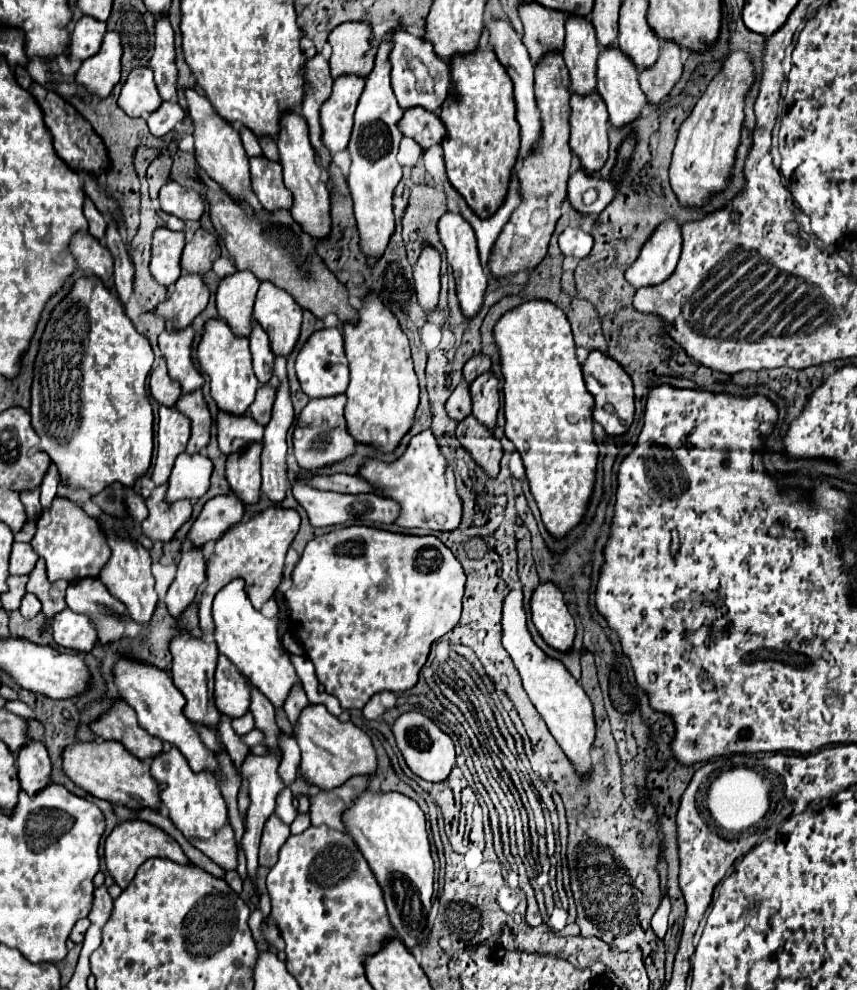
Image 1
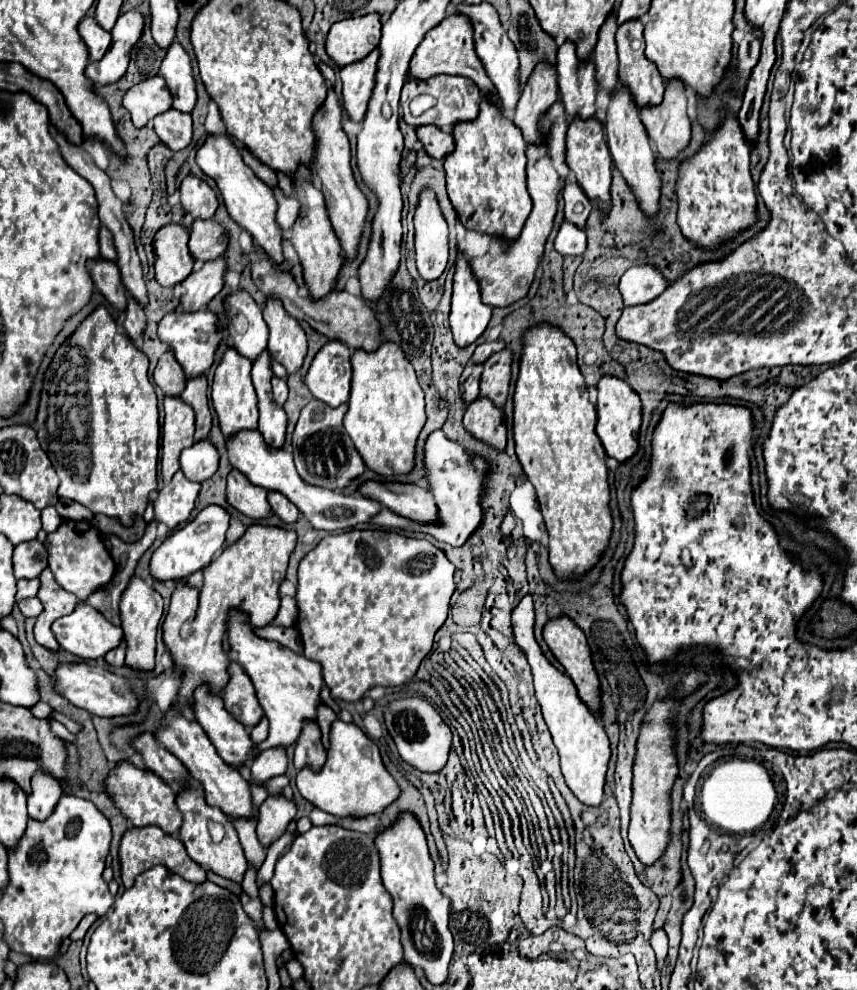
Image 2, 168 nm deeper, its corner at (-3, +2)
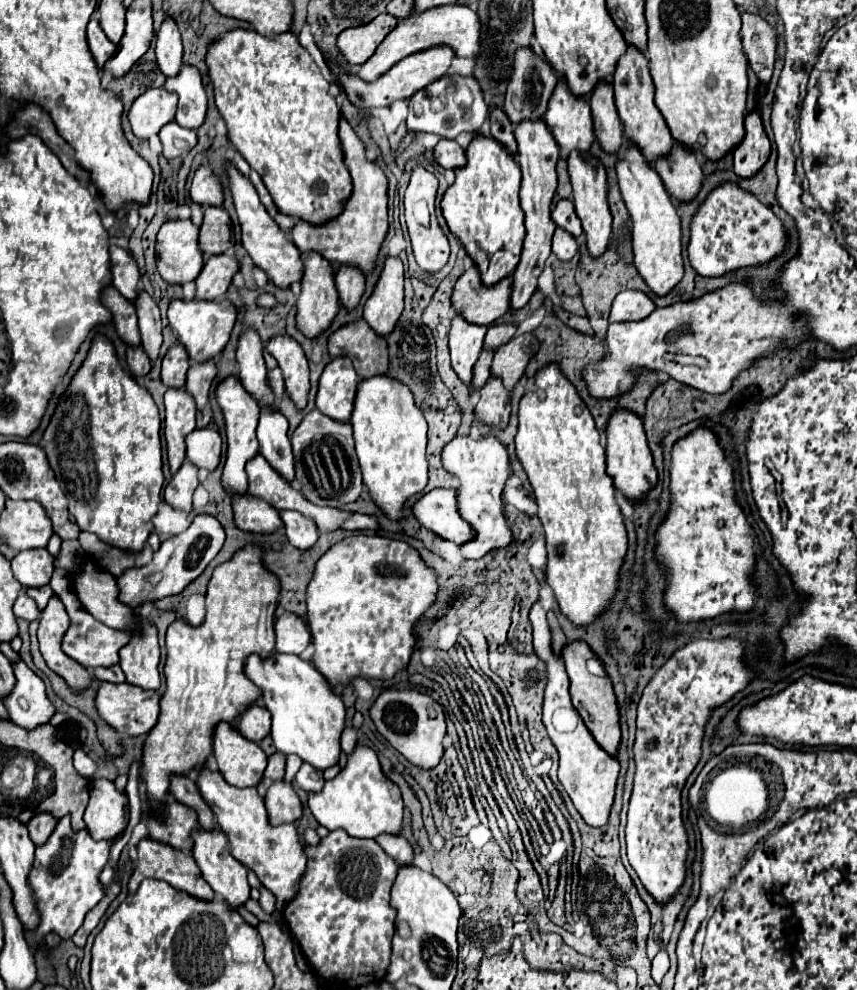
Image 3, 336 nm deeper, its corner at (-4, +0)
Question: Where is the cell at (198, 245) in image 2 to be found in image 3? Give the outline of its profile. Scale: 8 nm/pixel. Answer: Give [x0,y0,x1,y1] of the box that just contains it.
[200,208,232,256]

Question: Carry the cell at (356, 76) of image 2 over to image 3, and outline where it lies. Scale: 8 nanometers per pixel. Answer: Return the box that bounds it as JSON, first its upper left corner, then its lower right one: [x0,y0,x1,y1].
[358,4,480,82]

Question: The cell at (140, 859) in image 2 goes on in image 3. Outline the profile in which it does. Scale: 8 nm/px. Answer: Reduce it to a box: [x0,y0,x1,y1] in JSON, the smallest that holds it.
[128,838,214,900]

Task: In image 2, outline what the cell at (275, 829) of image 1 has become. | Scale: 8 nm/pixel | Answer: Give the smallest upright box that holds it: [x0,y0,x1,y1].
[257,796,295,848]

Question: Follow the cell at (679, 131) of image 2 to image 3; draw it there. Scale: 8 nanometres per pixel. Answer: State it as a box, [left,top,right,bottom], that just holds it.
[654,144,702,202]

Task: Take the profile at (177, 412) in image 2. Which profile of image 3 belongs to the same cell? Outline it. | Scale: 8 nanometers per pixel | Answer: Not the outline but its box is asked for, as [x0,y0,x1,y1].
[164,390,196,474]

